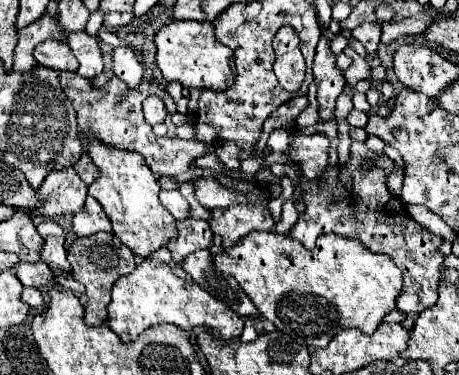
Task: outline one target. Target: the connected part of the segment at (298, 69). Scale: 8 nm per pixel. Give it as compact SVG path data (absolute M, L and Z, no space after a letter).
M284 24L276 32L272 45L275 52L274 74L280 86L288 92L296 92L306 74L306 64L300 54L300 38L292 26Z

